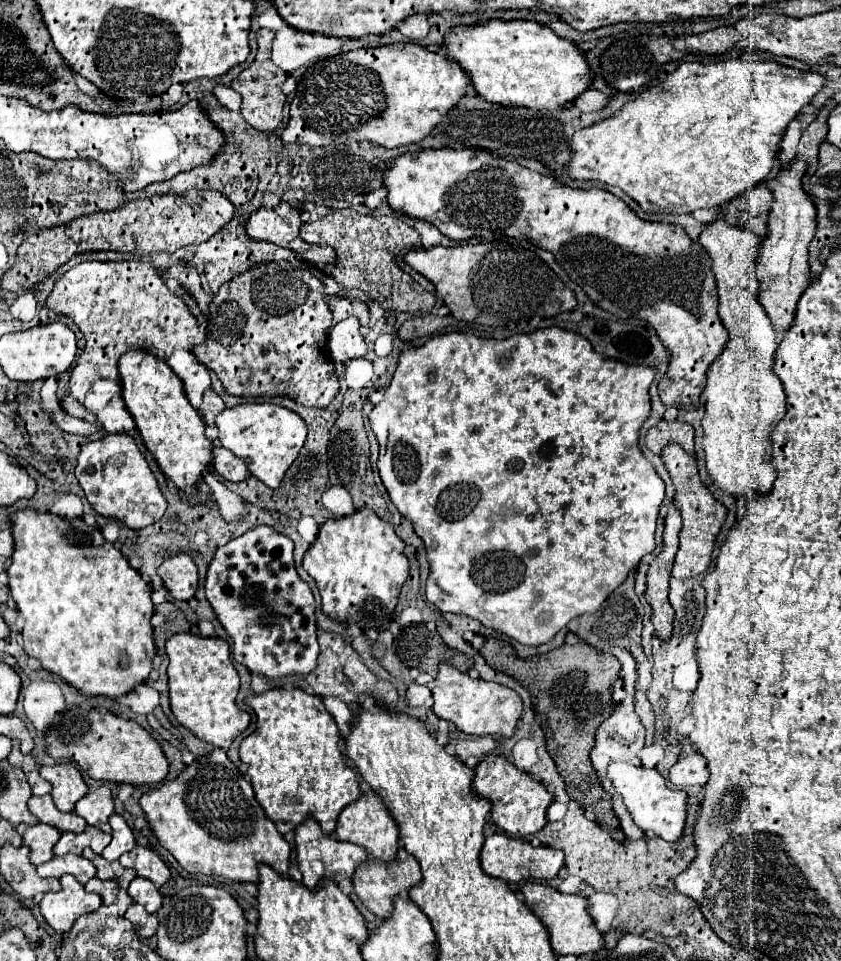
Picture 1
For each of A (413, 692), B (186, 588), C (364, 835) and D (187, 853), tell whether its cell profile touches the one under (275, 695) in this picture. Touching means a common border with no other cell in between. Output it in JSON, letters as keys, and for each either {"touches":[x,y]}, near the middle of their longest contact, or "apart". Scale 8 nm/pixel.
{"A":"apart","B":"apart","C":{"touches":[342,810]},"D":{"touches":[258,801]}}

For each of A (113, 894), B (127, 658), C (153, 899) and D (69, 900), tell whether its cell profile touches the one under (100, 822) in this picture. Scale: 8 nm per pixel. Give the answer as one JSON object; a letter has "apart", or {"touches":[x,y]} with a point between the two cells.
{"A":"apart","B":"apart","C":"apart","D":"apart"}

